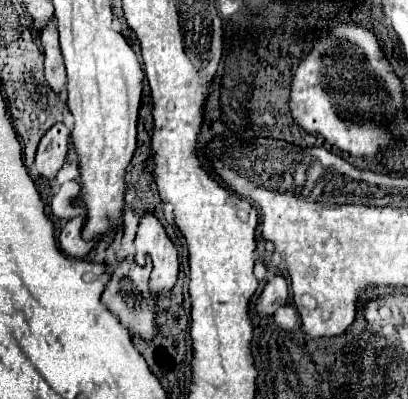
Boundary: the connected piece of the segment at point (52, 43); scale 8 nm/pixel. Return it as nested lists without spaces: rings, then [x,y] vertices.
[[[54,22],[44,28],[44,34],[40,36],[42,48],[44,48],[44,78],[48,86],[60,96],[66,88],[66,70],[64,70],[64,60],[60,54],[58,46],[58,32]]]

